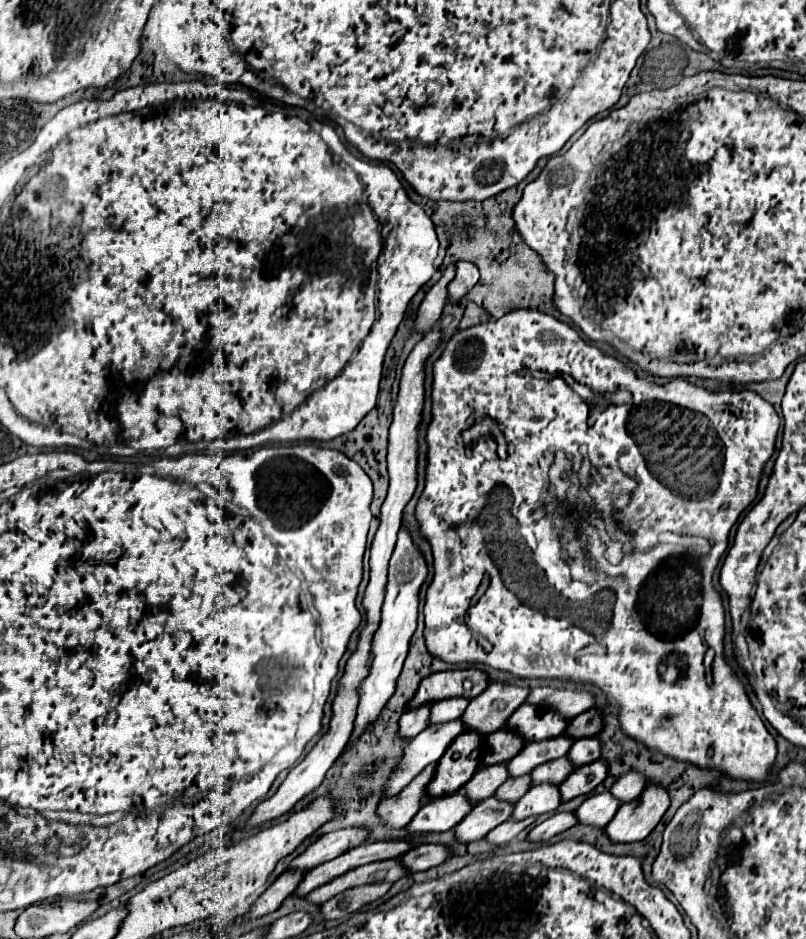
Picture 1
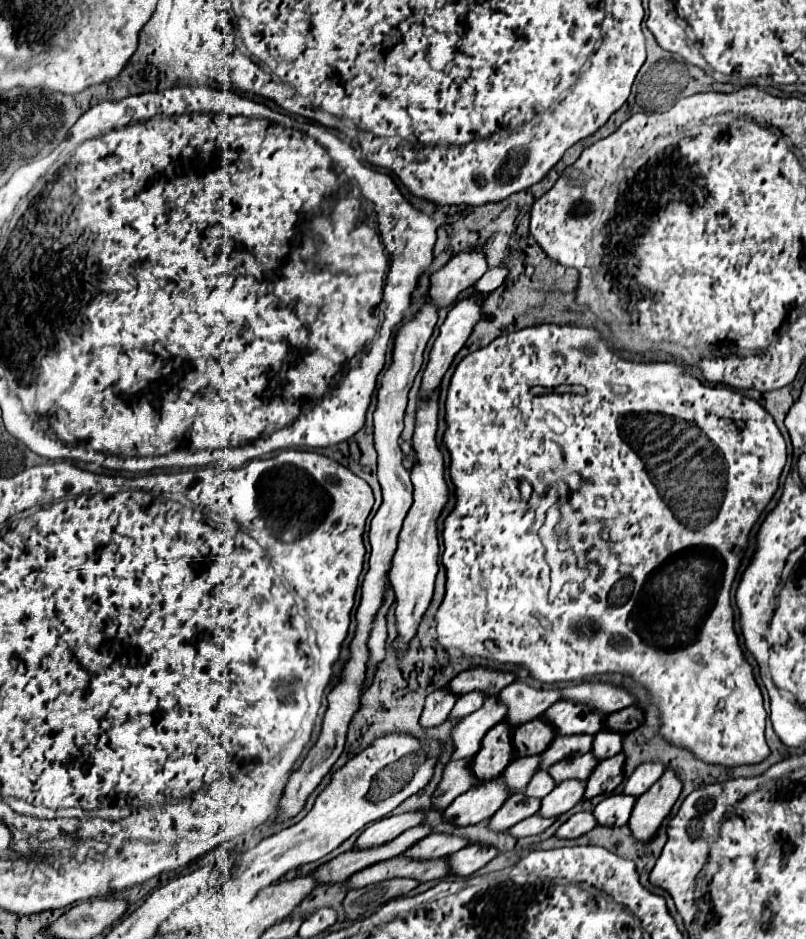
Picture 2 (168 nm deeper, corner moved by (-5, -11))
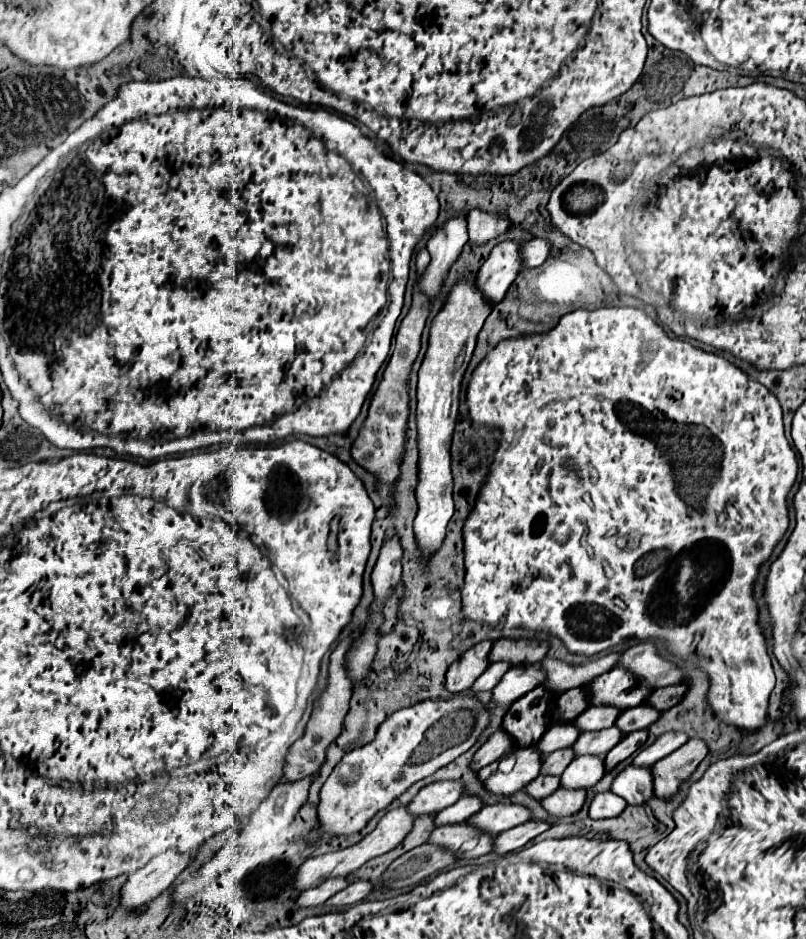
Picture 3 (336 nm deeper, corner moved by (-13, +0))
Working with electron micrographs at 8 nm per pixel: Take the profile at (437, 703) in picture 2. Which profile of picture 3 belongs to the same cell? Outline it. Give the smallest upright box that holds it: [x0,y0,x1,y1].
[445,641,491,693]

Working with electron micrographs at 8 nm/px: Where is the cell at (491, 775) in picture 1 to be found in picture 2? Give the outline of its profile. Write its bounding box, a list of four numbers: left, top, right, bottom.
[501,756,541,794]

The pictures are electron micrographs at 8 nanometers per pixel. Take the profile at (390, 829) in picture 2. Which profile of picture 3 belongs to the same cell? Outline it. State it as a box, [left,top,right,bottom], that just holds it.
[405,781,463,817]

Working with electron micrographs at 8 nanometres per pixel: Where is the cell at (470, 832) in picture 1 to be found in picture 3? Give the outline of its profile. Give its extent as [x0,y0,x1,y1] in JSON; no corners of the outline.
[525,775,559,799]

